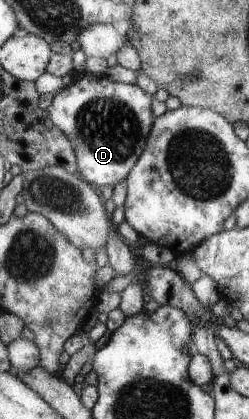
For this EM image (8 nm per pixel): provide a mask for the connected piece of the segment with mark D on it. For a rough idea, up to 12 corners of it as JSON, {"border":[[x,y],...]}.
{"border":[[105,74],[54,94],[52,123],[95,189],[129,177],[151,97]]}

